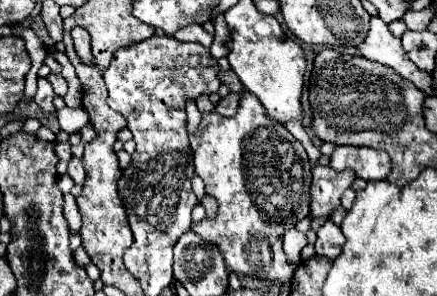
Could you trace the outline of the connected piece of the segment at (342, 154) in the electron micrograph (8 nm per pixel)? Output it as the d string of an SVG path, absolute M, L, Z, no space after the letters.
M336 147L332 153L330 167L344 171L354 169L356 177L366 181L386 179L390 173L390 157L380 149L368 147Z

